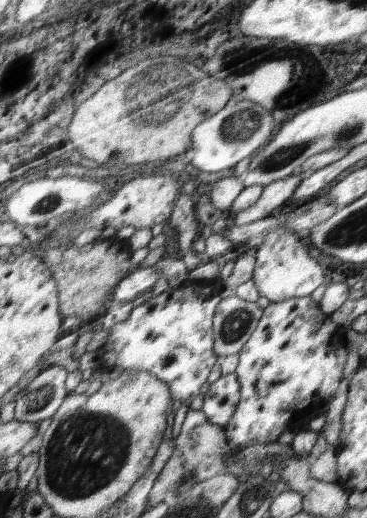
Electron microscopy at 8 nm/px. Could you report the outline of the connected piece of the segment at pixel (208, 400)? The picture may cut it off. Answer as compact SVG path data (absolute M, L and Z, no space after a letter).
M235 372L220 376L202 396L199 408L214 425L225 426L235 412L240 399L240 384Z

